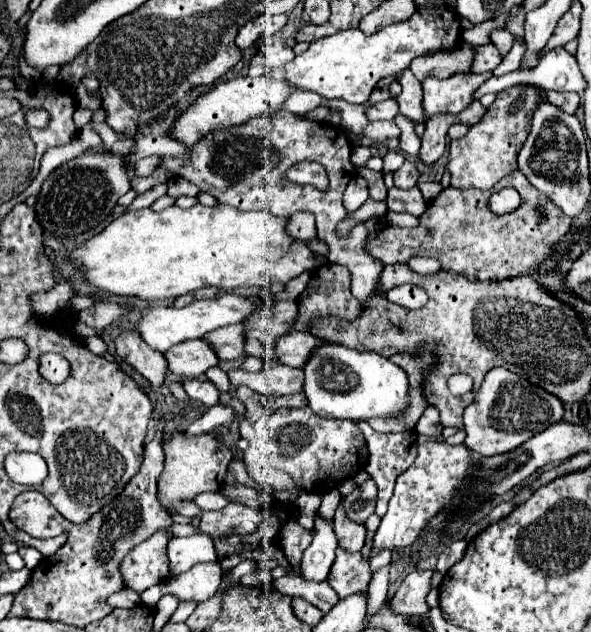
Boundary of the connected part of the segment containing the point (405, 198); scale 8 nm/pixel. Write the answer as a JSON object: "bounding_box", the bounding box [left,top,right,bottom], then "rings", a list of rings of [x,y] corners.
{"bounding_box":[386,187,426,217],"rings":[[[418,187],[402,191],[402,189],[390,189],[388,197],[386,197],[388,209],[390,211],[402,211],[402,213],[410,213],[414,217],[420,217],[426,211],[426,201],[420,195]]]}

